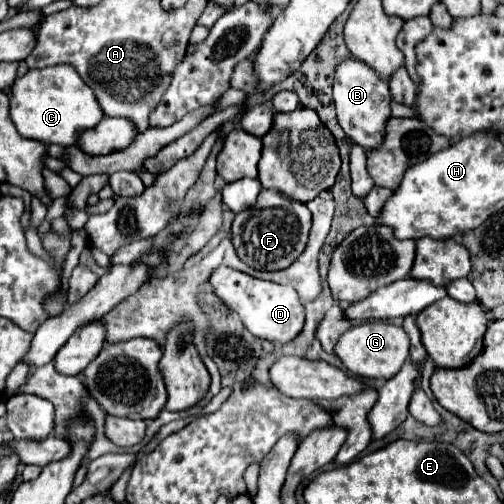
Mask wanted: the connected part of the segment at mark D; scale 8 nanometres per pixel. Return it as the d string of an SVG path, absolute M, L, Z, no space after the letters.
M221 266L211 276L211 286L215 294L239 314L241 322L247 326L247 330L261 340L269 340L273 344L289 344L295 340L305 324L305 308L297 296L297 292L287 284L275 284L267 280L257 280L253 276L247 276L243 272L231 270L227 266Z

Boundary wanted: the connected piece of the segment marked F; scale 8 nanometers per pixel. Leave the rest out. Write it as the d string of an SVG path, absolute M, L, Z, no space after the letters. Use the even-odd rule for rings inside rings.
M261 190L253 208L239 212L231 226L231 242L237 256L251 268L275 272L291 266L303 254L311 228L311 212L303 202L291 200L275 190Z

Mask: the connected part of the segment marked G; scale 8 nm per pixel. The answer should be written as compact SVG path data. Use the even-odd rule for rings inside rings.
M383 320L361 322L349 328L339 338L339 342L335 344L335 354L339 356L343 366L355 376L373 378L373 380L389 380L401 370L403 362L409 356L409 336L405 334L403 328L383 322Z

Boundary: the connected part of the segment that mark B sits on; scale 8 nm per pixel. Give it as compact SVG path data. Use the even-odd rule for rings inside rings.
M349 58L337 66L333 82L333 98L337 108L337 120L345 130L345 134L351 138L351 142L363 146L365 150L379 148L385 138L387 118L391 116L389 84L383 78L379 78L379 74L371 70L367 64Z

